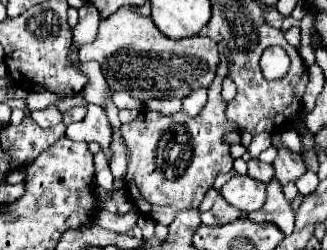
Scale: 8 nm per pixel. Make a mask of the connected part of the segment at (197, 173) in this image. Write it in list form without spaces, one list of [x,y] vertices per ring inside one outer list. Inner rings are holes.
[[[220,80],[212,82],[208,102],[196,118],[188,118],[182,110],[172,116],[142,110],[136,120],[122,124],[122,136],[132,154],[124,184],[132,204],[146,218],[158,224],[170,224],[170,214],[184,208],[198,208],[206,192],[212,190],[216,176],[232,170],[234,160],[222,136],[236,128],[224,116],[226,104],[220,98],[220,88]]]

